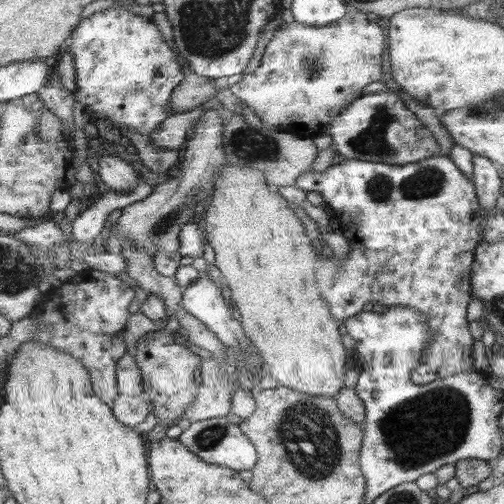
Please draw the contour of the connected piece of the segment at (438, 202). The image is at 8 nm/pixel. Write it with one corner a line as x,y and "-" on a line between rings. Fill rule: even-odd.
435,155
425,160
393,166
380,162
341,159
323,173
305,173
297,188
324,197
336,214
341,232
351,247
351,255
341,262
337,253
332,258
318,260
318,287
323,298
330,302
331,314
341,323
359,315
366,302
385,306
407,306
427,314
434,340
422,356
421,369
411,372
414,384
429,384
449,375
475,369
473,367
473,334
469,332
468,306
474,299
472,273
475,252
484,241
481,235
485,225
474,181
446,155

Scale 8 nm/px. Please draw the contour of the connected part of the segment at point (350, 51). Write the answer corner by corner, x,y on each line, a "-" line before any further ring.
352,9
342,20
329,26
309,26
297,20
282,22
268,42
260,65
230,89
266,126
275,126
279,131
309,139
329,126
343,109
361,97
371,82
383,78
383,52
387,37
379,24
367,19
367,13

